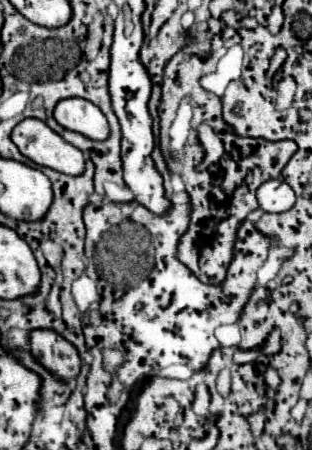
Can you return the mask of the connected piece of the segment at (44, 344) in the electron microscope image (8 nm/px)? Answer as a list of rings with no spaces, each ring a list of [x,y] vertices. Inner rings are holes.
[[[32,329],[30,331],[32,355],[62,381],[70,381],[78,375],[82,359],[76,347],[52,329]]]

